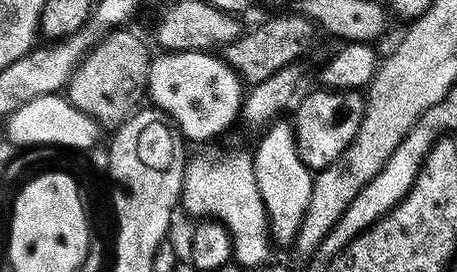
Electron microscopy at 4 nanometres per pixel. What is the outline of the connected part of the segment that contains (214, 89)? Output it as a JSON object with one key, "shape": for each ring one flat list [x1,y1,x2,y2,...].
{"shape":[[169,52,161,54,153,65,148,65,147,80,149,76,149,92,153,100,170,116,168,119,179,129,186,141,209,140,220,132,225,132,233,124,233,119,238,119,242,111,243,89,241,90,242,77,225,63,220,55,209,52]]}

